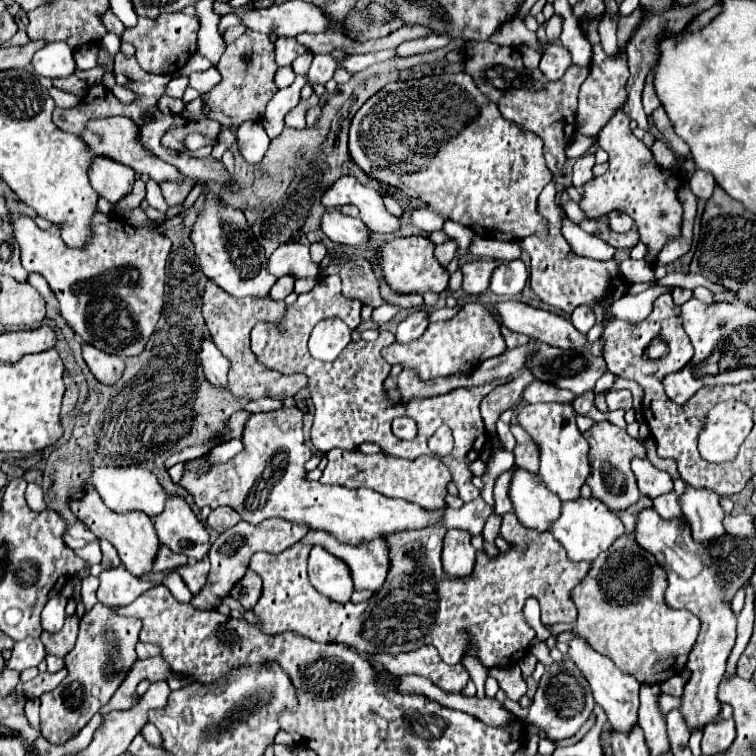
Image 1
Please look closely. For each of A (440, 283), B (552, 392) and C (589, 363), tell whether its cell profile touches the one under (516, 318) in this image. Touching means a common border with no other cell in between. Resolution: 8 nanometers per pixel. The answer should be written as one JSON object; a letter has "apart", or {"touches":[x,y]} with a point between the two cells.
{"A":"apart","B":"apart","C":{"touches":[559,347]}}

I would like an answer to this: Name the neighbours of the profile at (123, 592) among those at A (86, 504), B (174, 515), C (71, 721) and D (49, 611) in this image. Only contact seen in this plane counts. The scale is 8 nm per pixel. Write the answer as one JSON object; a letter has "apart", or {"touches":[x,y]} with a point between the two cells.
{"A":{"touches":[128,570]},"B":"apart","C":{"touches":[104,604]},"D":"apart"}

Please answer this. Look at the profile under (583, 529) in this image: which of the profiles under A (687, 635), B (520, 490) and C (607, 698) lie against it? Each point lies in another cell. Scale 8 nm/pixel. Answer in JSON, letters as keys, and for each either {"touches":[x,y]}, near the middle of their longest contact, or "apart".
{"A":{"touches":[607,548]},"B":{"touches":[556,518]},"C":"apart"}

